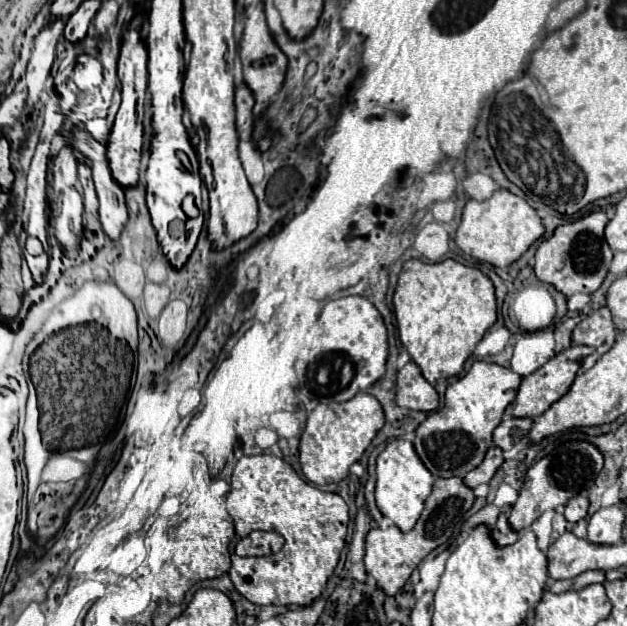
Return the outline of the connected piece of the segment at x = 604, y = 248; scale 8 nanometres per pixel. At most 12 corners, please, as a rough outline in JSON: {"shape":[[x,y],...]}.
{"shape":[[607,215],[555,229],[535,253],[535,275],[565,297],[603,283]]}

